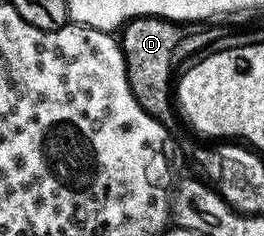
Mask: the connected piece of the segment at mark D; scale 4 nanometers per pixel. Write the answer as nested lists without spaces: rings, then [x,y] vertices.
[[[139,16],[121,29],[120,43],[126,59],[126,73],[132,94],[136,102],[149,116],[162,124],[173,125],[176,116],[176,100],[172,95],[172,85],[176,80],[174,59],[182,48],[182,43],[189,38],[190,32],[185,23],[164,20],[157,16]]]

